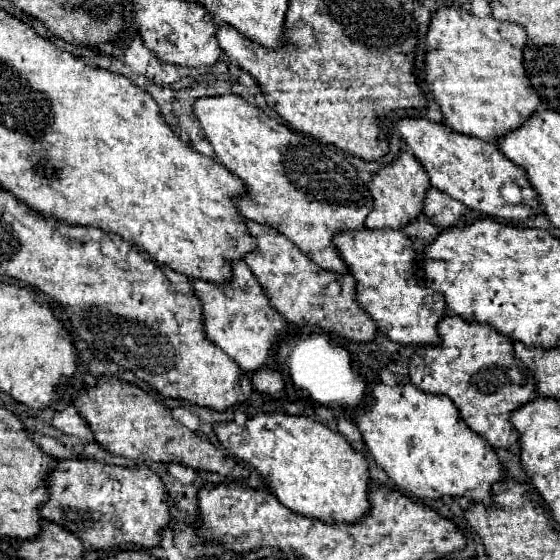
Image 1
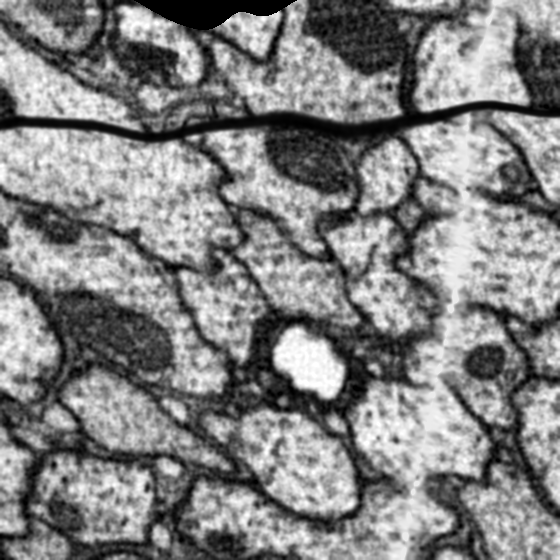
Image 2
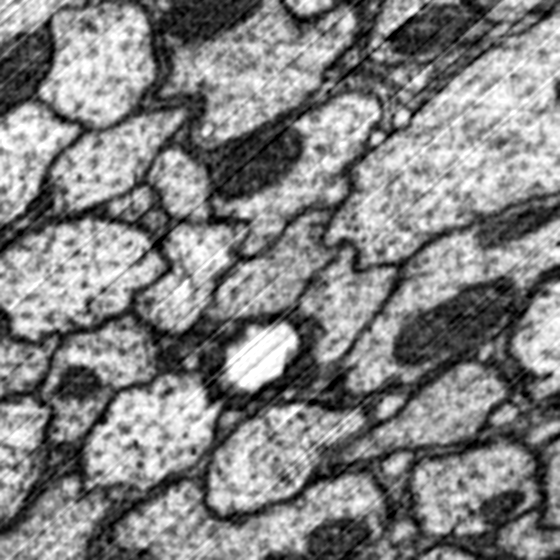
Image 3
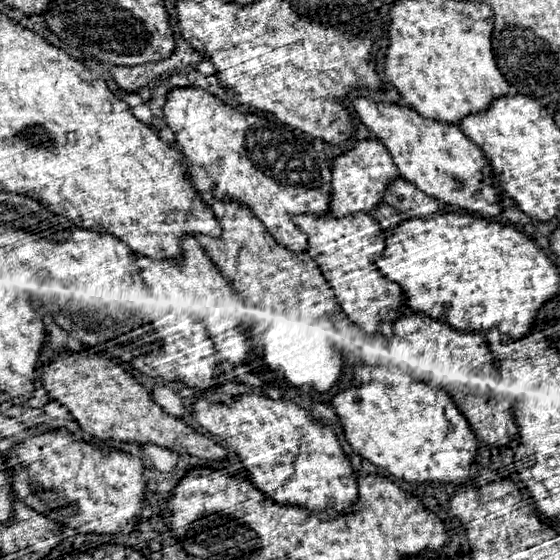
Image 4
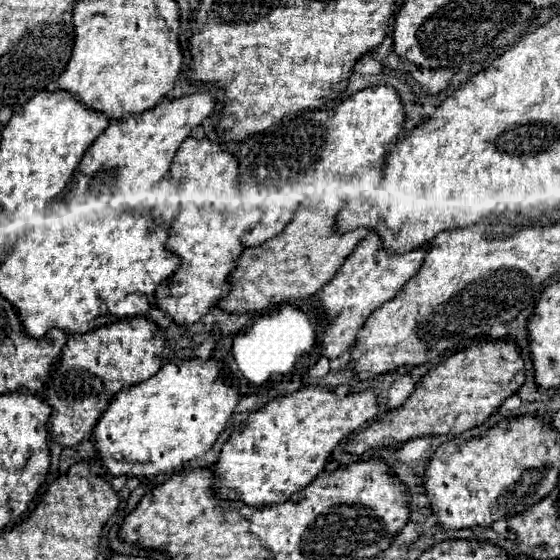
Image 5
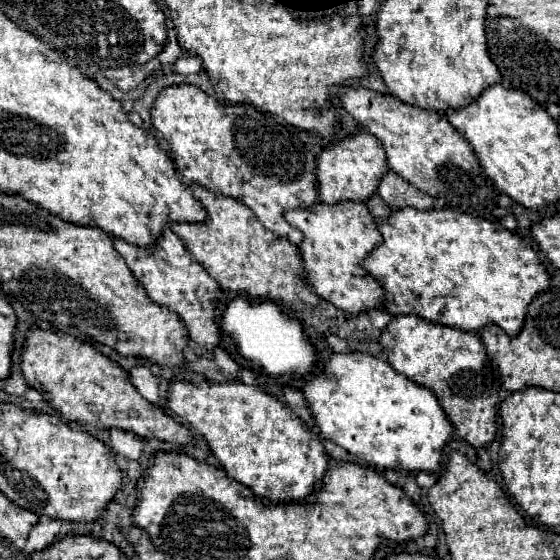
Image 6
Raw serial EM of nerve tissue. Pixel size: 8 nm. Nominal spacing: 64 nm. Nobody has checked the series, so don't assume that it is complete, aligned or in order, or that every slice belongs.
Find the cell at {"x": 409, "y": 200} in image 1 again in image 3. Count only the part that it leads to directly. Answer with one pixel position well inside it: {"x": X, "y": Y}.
{"x": 183, "y": 184}

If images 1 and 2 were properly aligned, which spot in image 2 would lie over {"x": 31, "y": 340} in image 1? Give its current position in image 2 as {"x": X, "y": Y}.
{"x": 29, "y": 337}

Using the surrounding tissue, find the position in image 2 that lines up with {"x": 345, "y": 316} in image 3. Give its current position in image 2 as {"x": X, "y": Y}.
{"x": 212, "y": 311}

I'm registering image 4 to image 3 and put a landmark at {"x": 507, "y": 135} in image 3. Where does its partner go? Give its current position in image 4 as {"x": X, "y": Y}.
{"x": 44, "y": 134}

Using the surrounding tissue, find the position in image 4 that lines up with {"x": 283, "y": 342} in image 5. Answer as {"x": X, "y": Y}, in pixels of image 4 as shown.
{"x": 277, "y": 342}

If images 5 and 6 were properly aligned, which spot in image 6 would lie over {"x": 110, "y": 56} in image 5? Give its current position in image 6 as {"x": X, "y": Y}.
{"x": 456, "y": 56}

